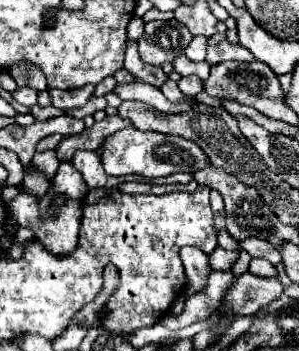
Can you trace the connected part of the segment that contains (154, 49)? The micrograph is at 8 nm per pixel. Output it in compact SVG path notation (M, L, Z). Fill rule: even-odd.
M177 20L147 22L145 36L139 40L139 54L143 62L161 66L183 56L191 40L191 32Z

